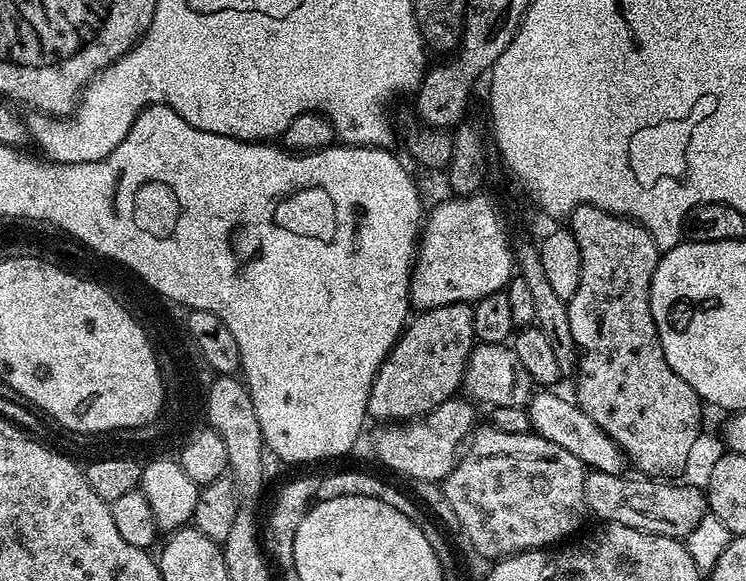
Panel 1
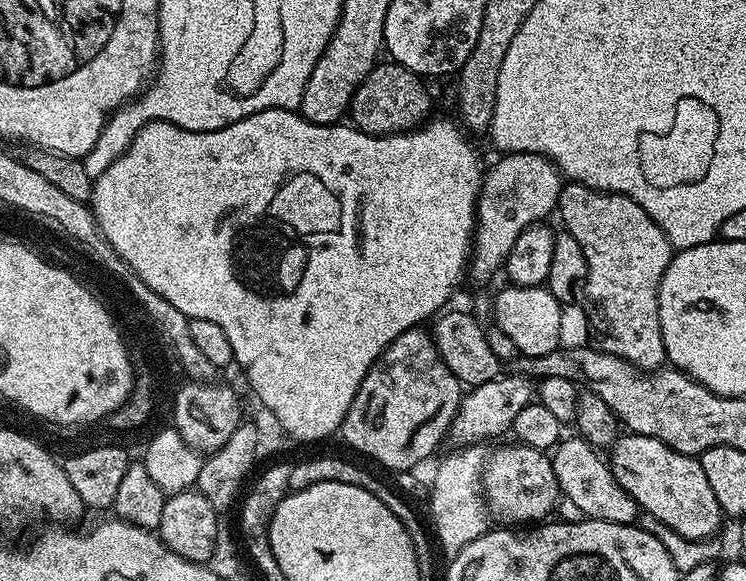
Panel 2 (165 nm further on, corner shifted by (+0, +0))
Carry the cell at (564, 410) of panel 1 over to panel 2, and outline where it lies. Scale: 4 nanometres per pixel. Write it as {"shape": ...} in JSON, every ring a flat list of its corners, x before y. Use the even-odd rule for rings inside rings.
{"shape":[[621,434,617,436,615,444,610,449,610,467,614,478,634,498,637,509,649,512,658,520,670,526,682,538,690,540,706,540,717,535,720,528,722,513,718,506,718,498,714,498,714,490,710,490,710,481,706,478,706,470,702,470,699,459,676,452,666,446,659,438,637,436,635,434]]}

